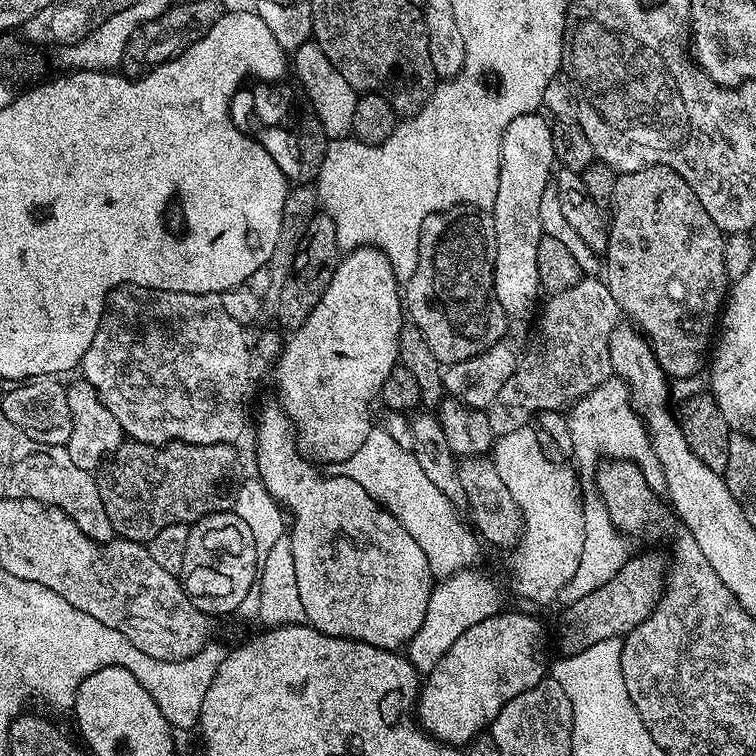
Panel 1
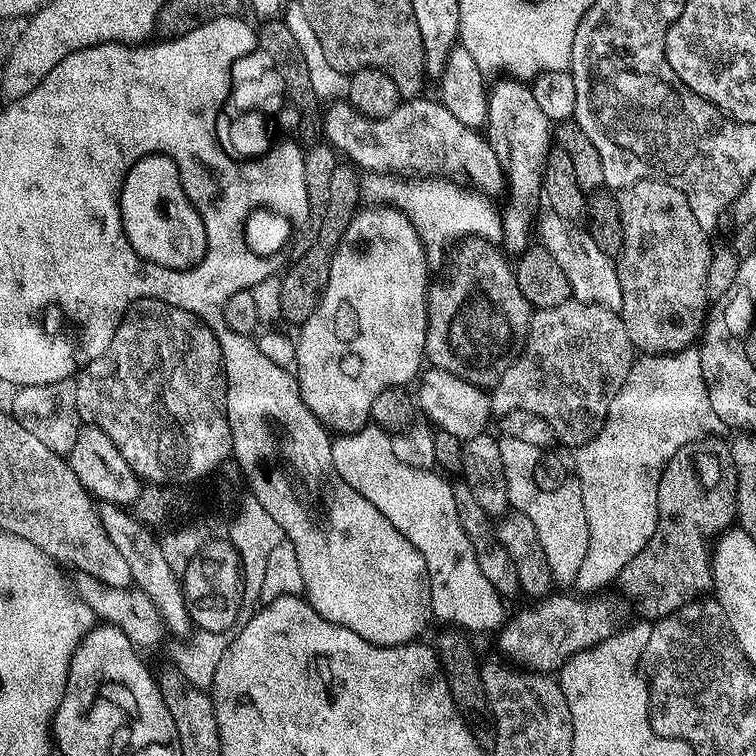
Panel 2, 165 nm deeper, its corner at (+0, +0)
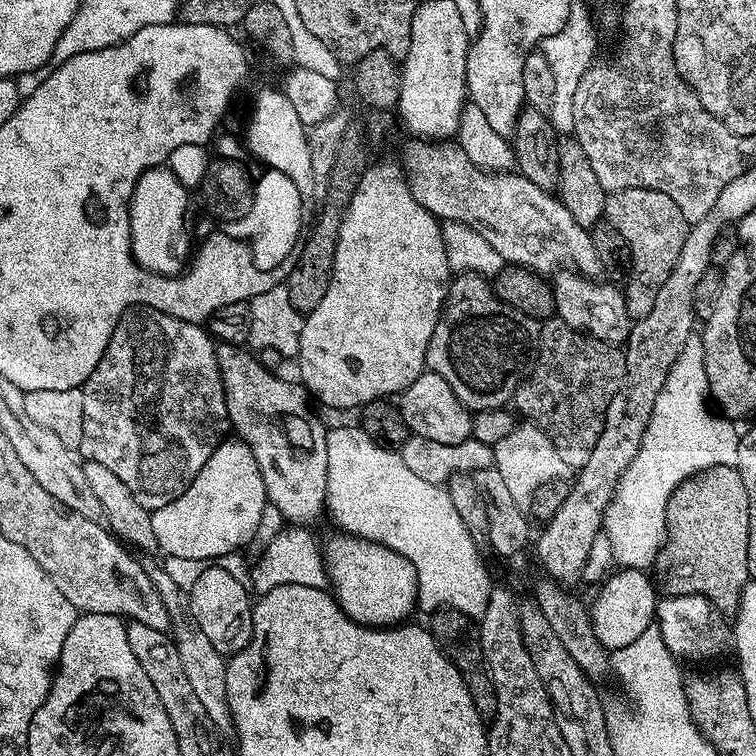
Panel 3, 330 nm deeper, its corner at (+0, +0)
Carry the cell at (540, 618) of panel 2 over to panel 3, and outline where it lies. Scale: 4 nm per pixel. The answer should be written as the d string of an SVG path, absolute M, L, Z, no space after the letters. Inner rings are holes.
M617 569L603 584L596 601L590 604L593 632L598 642L610 652L630 645L654 622L657 603L655 583L643 569Z

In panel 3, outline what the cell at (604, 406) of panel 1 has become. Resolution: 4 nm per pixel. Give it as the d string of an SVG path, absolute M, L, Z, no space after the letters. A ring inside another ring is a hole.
M693 334L690 338L686 338L686 346L682 346L682 354L678 354L674 366L670 366L670 374L666 374L662 394L658 394L654 402L654 410L650 414L650 422L644 431L642 444L638 446L638 452L634 454L630 466L626 466L626 470L621 474L616 493L612 495L608 509L604 512L602 536L612 552L613 561L621 569L648 570L655 565L656 555L660 553L660 548L664 544L666 502L670 502L670 494L674 494L674 490L682 481L719 464L735 465L738 458L741 433L736 432L737 425L727 416L714 411L710 403L708 379L703 362L703 335Z

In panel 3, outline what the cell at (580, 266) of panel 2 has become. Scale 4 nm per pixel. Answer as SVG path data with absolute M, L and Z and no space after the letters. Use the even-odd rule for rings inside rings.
M575 270L561 271L555 280L555 315L566 327L575 332L583 332L585 336L591 336L593 340L599 340L601 344L609 346L620 346L627 341L634 321L624 305L623 291L617 285L611 282L591 284L587 275ZM596 308L604 308L604 318L590 318Z

